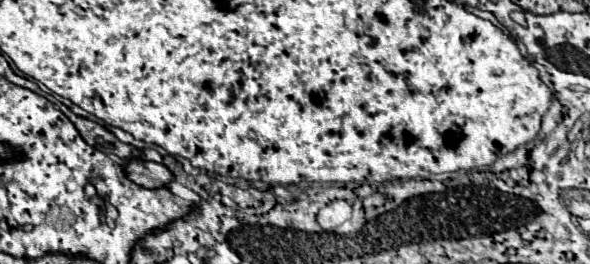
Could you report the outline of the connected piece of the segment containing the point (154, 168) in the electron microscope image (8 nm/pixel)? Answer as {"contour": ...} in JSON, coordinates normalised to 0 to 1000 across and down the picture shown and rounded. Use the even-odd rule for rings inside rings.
{"contour":[[[217,602],[214,633],[214,670],[224,678],[227,693],[261,716],[261,708],[275,708],[285,701],[292,686],[292,655],[261,610],[244,610],[244,602]]]}

